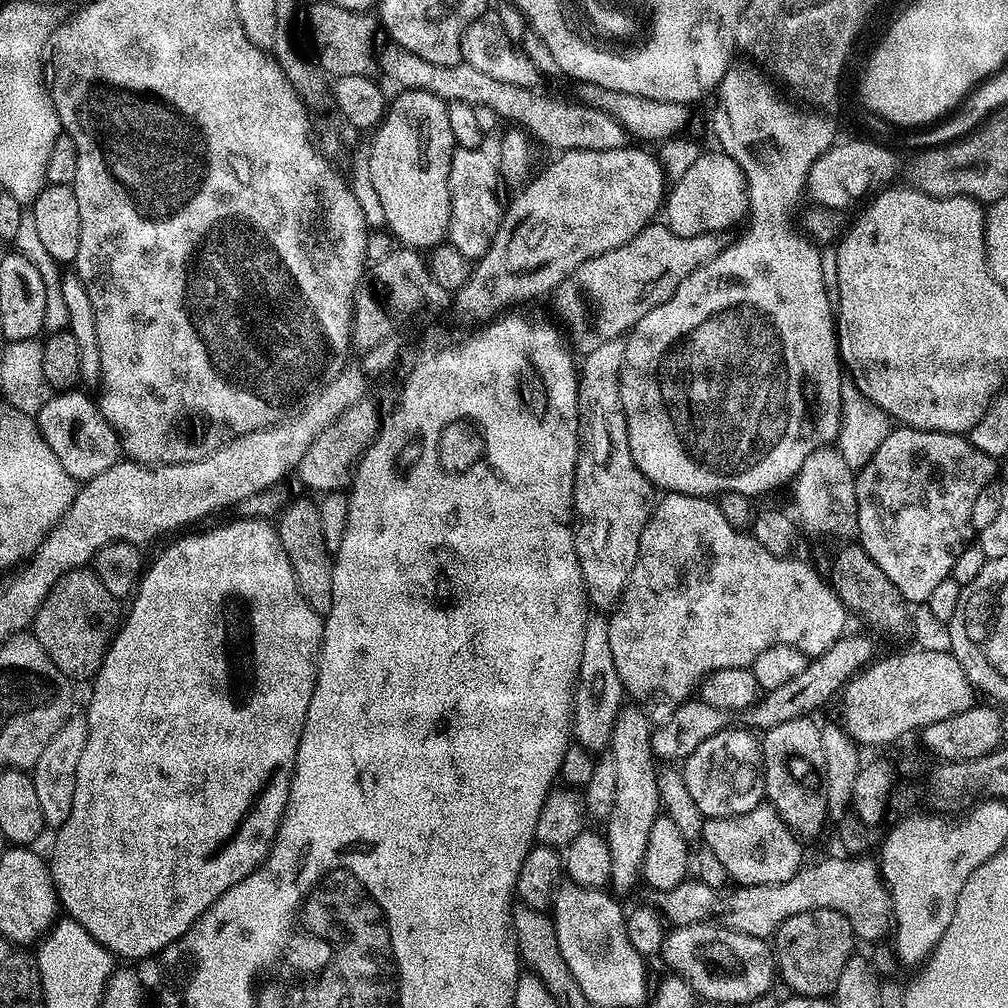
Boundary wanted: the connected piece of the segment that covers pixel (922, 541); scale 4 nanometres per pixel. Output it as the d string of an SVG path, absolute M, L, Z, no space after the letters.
M898 426L889 431L874 457L855 475L857 541L907 603L927 603L938 583L951 577L954 562L974 536L970 518L974 501L982 487L995 481L996 464L995 457L979 451L963 435Z

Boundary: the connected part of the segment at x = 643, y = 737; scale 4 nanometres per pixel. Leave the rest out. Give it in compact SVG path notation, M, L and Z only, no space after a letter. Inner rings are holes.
M636 702L621 704L614 718L614 730L610 741L610 753L614 758L617 780L617 794L611 815L606 819L606 839L610 846L610 866L612 867L611 887L632 888L642 876L646 841L650 838L650 826L654 818L661 815L658 794L658 757L652 752L654 724Z

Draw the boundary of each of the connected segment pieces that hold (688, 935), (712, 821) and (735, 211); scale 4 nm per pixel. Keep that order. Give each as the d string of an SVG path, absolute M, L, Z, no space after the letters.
M714 924L673 927L664 937L662 957L681 974L699 999L744 1004L764 995L776 980L775 957L767 939L717 928Z
M761 802L757 808L746 814L708 818L702 824L703 847L714 850L718 862L722 862L722 866L728 872L729 877L740 886L746 884L781 884L794 878L794 874L802 868L799 843L801 844L801 841L796 833L791 832L785 826L780 815L767 802Z
M713 150L713 152L705 151L698 158L698 162L694 162L690 166L690 170L686 170L686 174L675 177L673 186L666 196L666 203L662 208L662 216L666 221L668 228L674 234L679 236L698 236L707 232L727 233L727 228L732 228L736 223L743 221L748 214L748 180L742 174L742 170L738 166L738 162L734 162L734 158L730 158L725 152Z

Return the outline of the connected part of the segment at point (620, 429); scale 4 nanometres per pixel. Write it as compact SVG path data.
M601 346L583 358L578 372L580 449L572 495L576 553L589 605L596 610L612 610L628 585L630 570L634 570L638 558L642 530L652 517L654 486L642 474L630 450L620 393L626 350L623 346Z

